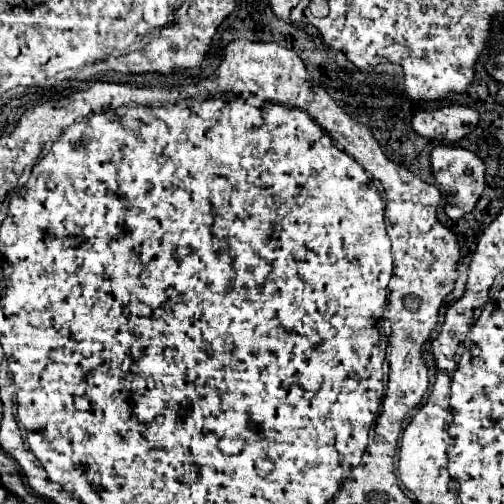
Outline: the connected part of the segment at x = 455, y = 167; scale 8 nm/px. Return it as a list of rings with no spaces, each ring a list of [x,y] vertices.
[[[442,144],[432,150],[430,164],[432,164],[432,174],[436,176],[442,190],[448,194],[448,202],[444,206],[444,212],[448,214],[448,218],[458,220],[464,214],[472,212],[486,186],[486,166],[484,166],[482,158],[478,158],[474,152],[470,152],[462,146],[444,146]]]

